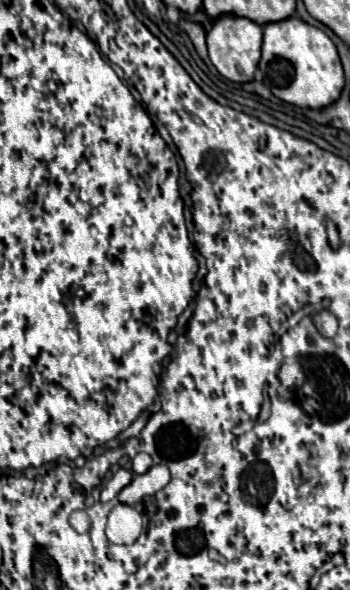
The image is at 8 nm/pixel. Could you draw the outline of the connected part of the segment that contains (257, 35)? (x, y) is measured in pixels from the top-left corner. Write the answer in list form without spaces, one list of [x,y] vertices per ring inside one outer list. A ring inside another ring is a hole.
[[[222,16],[214,22],[212,30],[208,32],[208,52],[210,60],[216,66],[216,70],[230,82],[250,82],[254,78],[254,72],[258,68],[260,60],[260,46],[262,46],[262,26],[254,24],[248,18],[236,18],[236,16]]]

